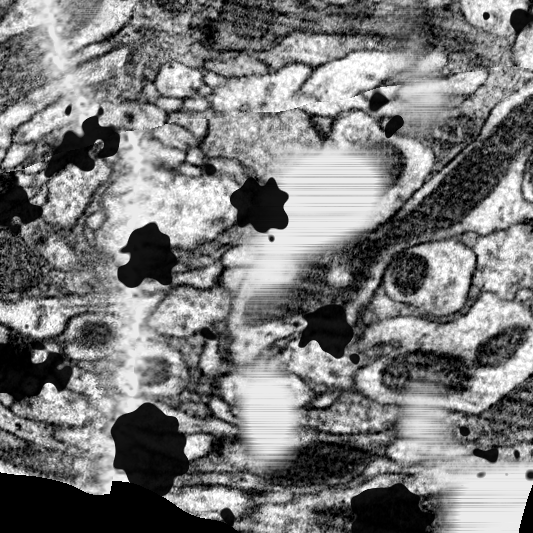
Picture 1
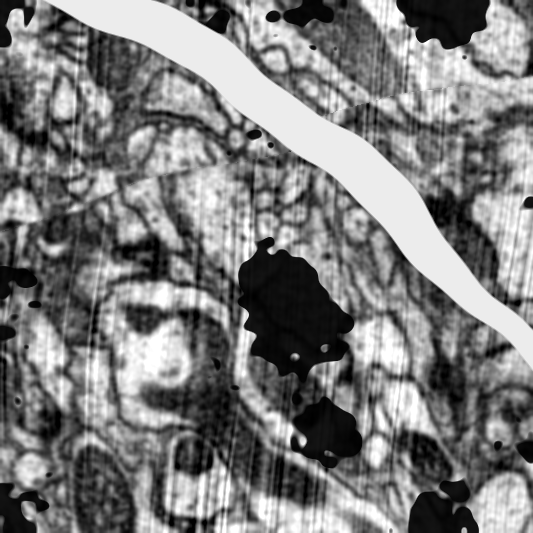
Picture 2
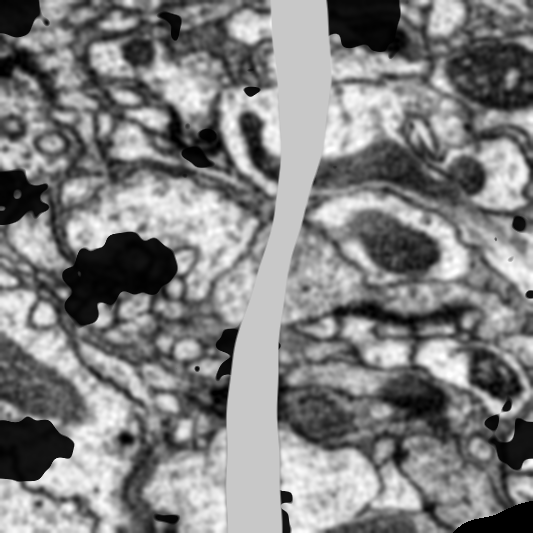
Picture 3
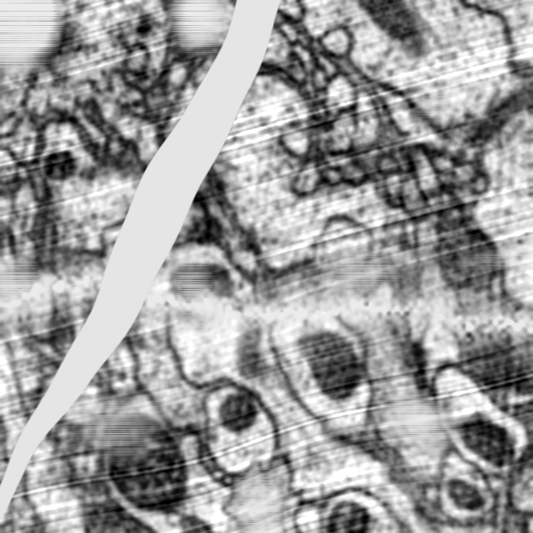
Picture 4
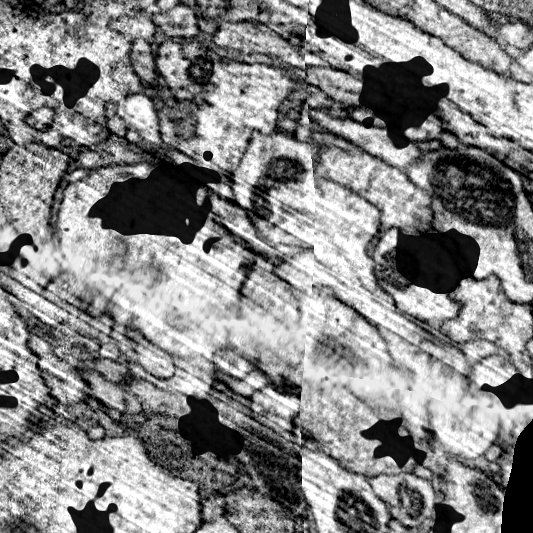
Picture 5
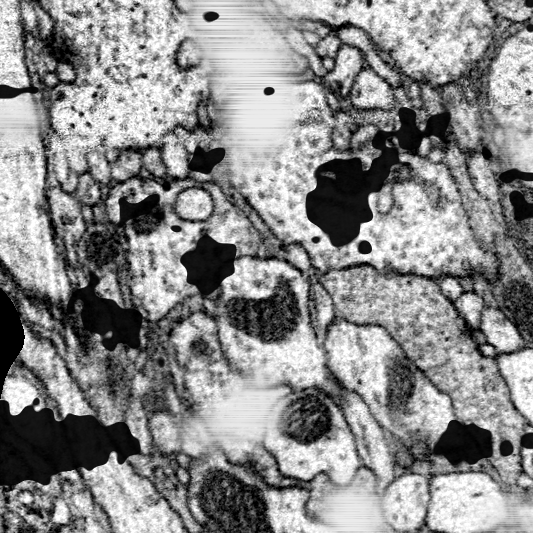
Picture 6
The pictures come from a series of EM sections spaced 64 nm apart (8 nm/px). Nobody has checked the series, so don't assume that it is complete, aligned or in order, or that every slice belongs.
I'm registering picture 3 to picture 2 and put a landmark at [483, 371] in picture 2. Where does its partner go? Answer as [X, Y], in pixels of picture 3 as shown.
[418, 435]

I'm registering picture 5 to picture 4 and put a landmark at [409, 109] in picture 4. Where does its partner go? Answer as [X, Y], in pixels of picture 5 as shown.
[37, 353]

